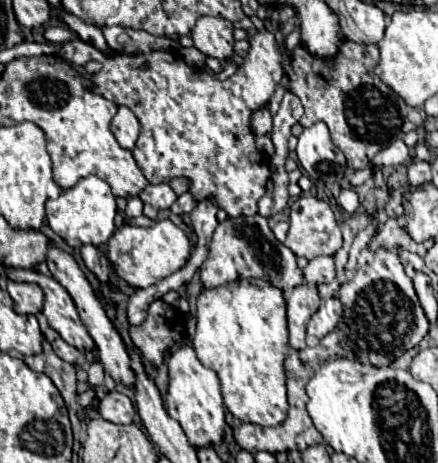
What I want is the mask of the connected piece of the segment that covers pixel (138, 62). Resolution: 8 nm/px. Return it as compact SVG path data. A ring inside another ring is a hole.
M264 30L254 34L250 40L250 50L244 56L244 64L238 66L238 72L220 82L214 80L206 70L188 66L178 52L148 52L148 54L104 54L92 44L82 42L80 38L74 38L66 44L62 44L60 56L68 64L84 66L90 60L96 60L102 64L102 70L92 74L94 92L104 96L106 100L114 104L128 106L134 116L140 122L140 136L136 140L136 146L132 150L136 164L144 172L150 184L170 182L172 178L188 178L192 180L190 192L200 202L204 198L214 198L220 208L228 212L228 216L250 216L258 212L258 198L262 198L266 190L266 182L270 178L270 162L266 156L262 156L256 150L254 134L250 130L250 114L270 100L274 94L282 74L282 50L276 44L276 38L272 32Z

